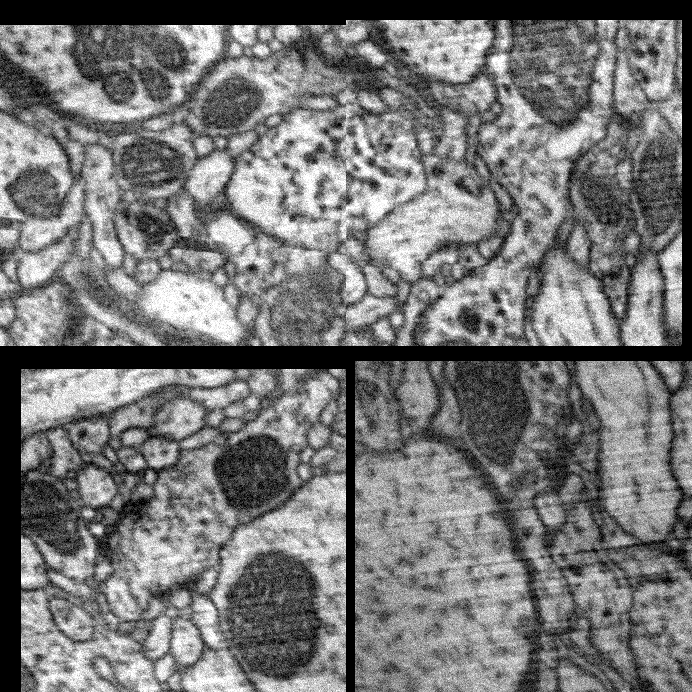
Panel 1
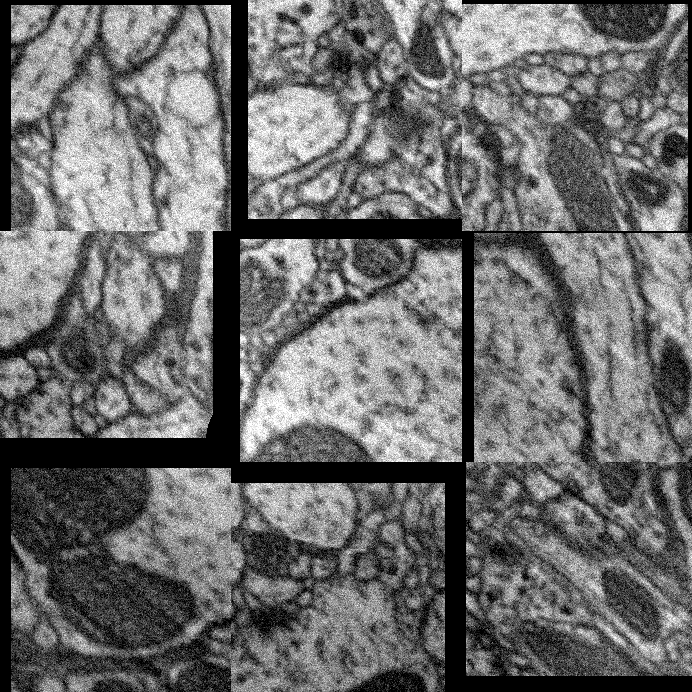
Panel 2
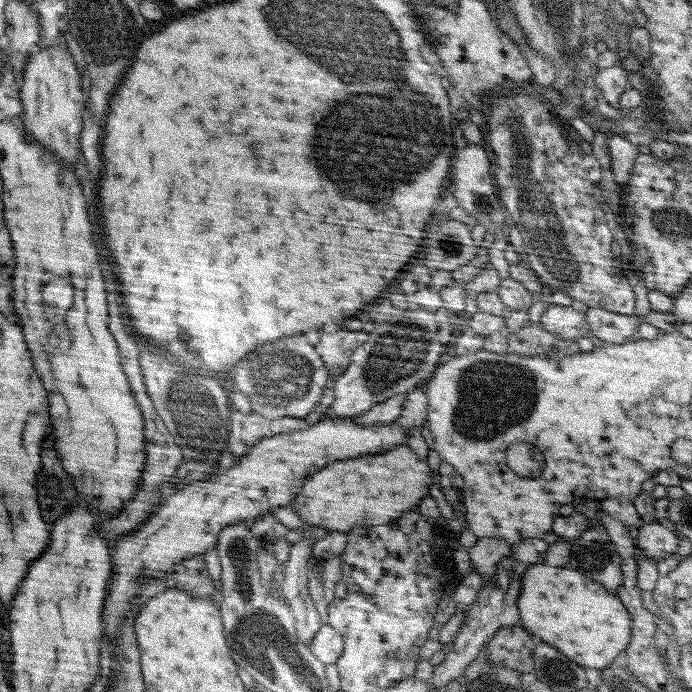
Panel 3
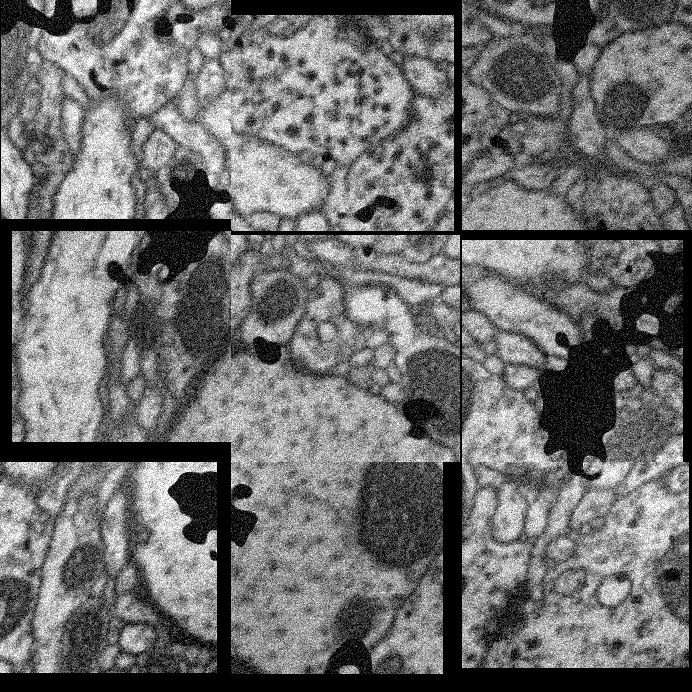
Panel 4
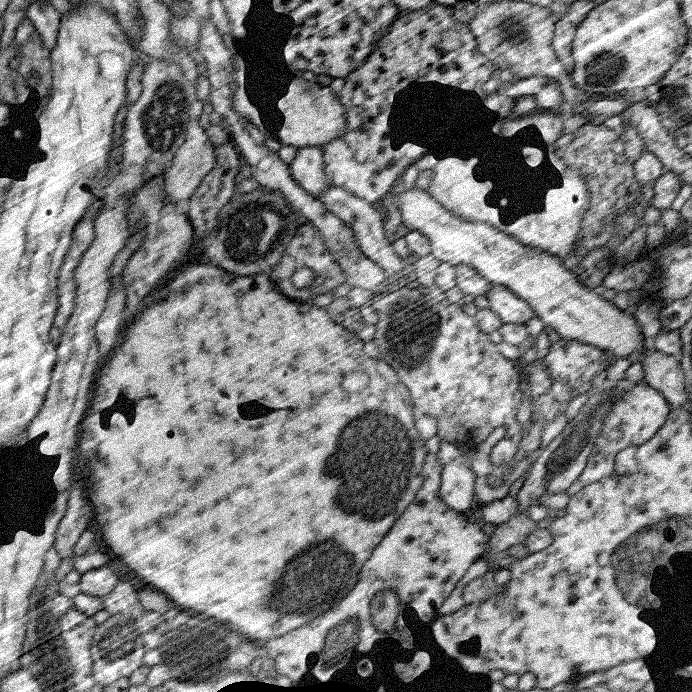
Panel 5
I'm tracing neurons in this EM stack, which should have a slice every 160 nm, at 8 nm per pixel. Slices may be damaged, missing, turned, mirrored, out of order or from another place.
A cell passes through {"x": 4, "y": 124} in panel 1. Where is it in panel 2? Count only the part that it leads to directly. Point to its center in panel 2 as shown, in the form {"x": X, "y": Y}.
{"x": 298, "y": 497}

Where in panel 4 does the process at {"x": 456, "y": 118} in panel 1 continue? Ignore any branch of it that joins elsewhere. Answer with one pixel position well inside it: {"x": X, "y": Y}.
{"x": 212, "y": 80}

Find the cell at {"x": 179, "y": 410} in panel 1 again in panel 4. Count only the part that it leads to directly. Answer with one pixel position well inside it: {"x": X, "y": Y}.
{"x": 512, "y": 349}

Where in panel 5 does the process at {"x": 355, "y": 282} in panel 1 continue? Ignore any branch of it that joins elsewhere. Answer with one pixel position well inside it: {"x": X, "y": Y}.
{"x": 307, "y": 170}

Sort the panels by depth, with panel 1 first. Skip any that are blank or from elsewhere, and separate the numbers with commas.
1, 4, 5, 3, 2

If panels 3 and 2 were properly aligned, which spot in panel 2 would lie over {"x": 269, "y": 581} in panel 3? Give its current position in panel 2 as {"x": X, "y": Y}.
{"x": 398, "y": 27}

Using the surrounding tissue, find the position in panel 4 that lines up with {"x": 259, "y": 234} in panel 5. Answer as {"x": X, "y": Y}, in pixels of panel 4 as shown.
{"x": 284, "y": 304}

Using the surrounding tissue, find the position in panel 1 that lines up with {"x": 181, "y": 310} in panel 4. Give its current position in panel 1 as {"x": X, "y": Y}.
{"x": 515, "y": 403}

